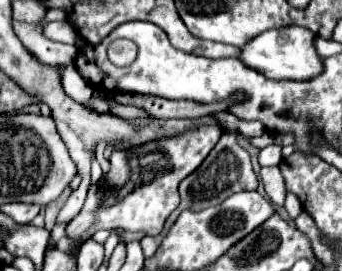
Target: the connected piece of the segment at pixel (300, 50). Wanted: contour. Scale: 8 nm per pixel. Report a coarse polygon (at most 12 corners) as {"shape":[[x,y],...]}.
{"shape":[[261,33],[239,59],[269,79],[311,81],[323,73],[315,33]]}

